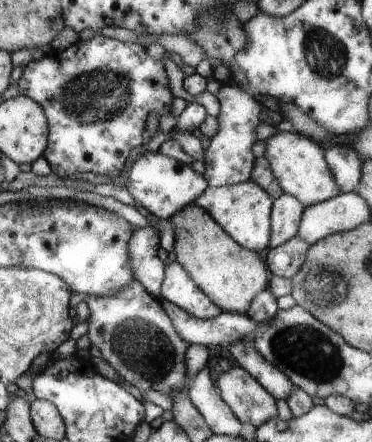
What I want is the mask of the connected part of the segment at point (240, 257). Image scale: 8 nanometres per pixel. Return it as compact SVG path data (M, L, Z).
M194 204L183 207L170 221L174 222L175 228L173 250L176 261L187 268L195 283L224 312L246 314L252 301L268 289L271 279L267 263L260 259L256 251L237 244L201 207Z

